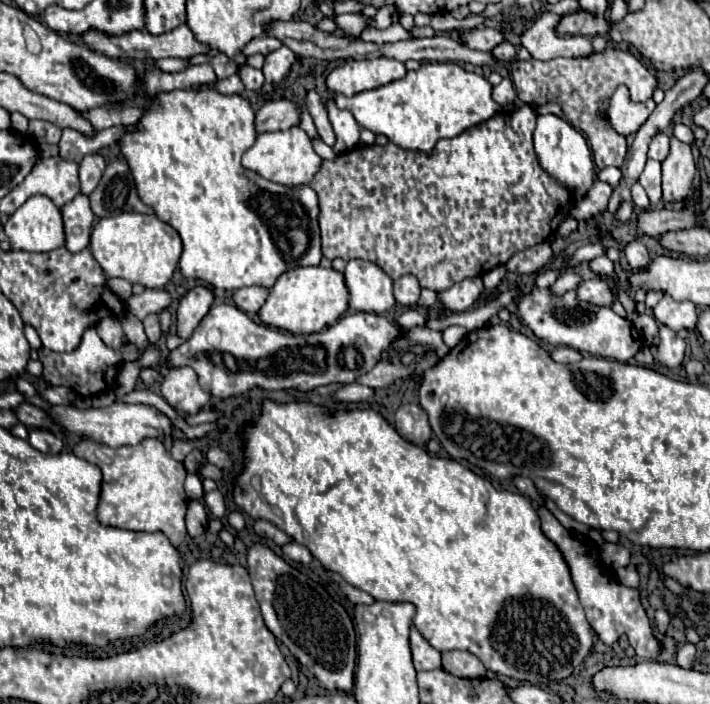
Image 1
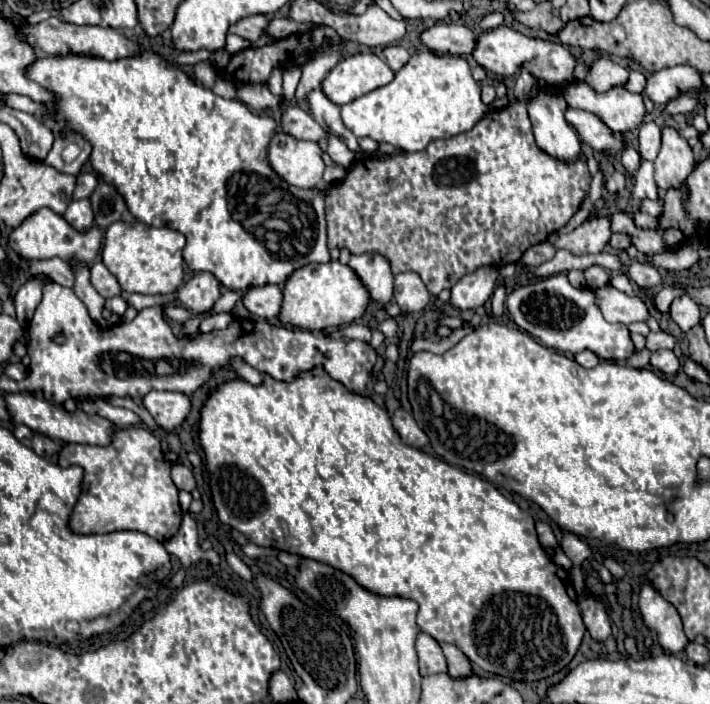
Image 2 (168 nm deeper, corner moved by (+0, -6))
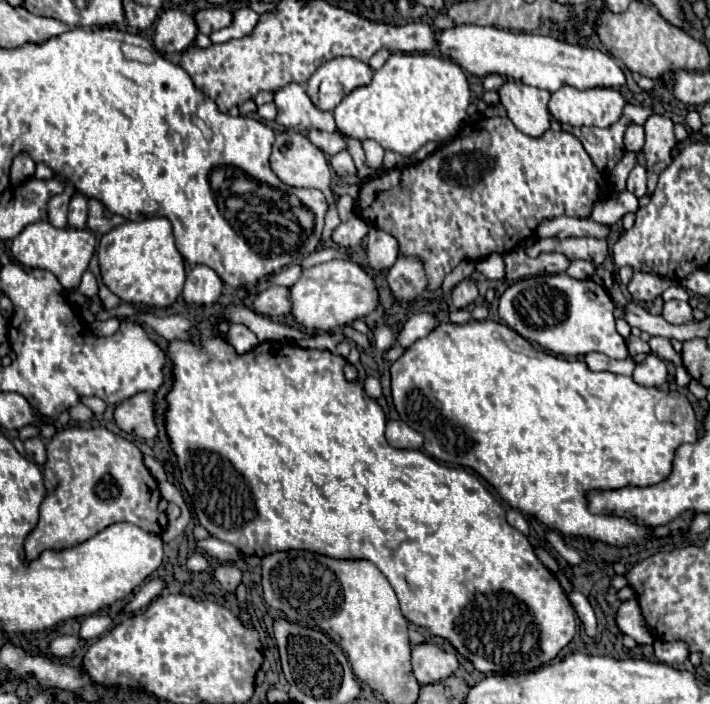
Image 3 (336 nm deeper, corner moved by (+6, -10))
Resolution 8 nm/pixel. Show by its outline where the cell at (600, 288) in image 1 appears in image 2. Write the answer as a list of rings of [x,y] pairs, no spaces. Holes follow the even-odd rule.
[[[604,286],[596,290],[600,310],[608,322],[632,324],[632,322],[646,322],[650,312],[648,306],[640,296],[628,296],[612,286]]]

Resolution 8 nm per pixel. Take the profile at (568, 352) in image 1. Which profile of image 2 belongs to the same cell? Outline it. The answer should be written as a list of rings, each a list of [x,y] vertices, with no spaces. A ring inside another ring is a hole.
[[[584,350],[584,352],[576,354],[574,360],[576,360],[580,366],[584,366],[584,368],[594,368],[594,366],[598,366],[598,364],[602,362],[602,358],[598,358],[598,356],[596,356],[594,352],[590,352],[590,350]]]

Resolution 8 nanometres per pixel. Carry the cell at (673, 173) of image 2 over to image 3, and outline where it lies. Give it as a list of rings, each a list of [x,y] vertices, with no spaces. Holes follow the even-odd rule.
[[[650,116],[644,124],[646,130],[646,144],[644,144],[644,158],[648,170],[648,196],[654,192],[658,176],[666,170],[666,166],[674,160],[674,150],[678,140],[674,136],[674,122],[666,116]]]

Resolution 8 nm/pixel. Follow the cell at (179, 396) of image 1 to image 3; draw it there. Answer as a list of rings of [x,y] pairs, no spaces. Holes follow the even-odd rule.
[[[140,392],[126,402],[122,402],[114,410],[116,424],[138,438],[154,440],[158,436],[158,422],[156,422],[156,406],[152,392]]]

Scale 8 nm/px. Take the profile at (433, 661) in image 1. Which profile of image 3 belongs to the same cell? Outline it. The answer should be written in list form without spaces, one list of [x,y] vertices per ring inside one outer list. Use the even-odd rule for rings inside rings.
[[[418,644],[412,650],[412,668],[420,684],[440,682],[458,670],[458,658],[434,644]]]

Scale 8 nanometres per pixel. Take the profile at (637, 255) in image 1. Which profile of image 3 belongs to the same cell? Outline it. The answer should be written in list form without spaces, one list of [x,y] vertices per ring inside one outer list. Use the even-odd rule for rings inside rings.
[[[634,272],[632,280],[628,284],[628,292],[632,294],[634,300],[648,302],[648,300],[654,300],[656,296],[660,296],[670,286],[672,286],[670,278],[654,276],[650,272]]]

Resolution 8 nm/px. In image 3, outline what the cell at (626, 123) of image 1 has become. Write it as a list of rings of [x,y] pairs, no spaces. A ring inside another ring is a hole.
[[[560,88],[550,98],[550,114],[572,126],[612,126],[622,114],[624,98],[614,88]]]

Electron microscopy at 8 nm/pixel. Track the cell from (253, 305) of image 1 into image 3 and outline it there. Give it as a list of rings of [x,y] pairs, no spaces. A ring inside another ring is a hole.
[[[270,286],[268,290],[260,292],[254,300],[254,312],[268,316],[268,318],[278,318],[290,314],[290,300],[288,300],[288,288],[282,286]]]

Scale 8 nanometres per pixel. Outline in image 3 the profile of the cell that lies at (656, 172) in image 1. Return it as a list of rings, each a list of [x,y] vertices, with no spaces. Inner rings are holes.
[[[636,164],[628,176],[628,192],[632,192],[638,198],[646,196],[646,192],[648,192],[646,190],[646,168],[642,164]]]

